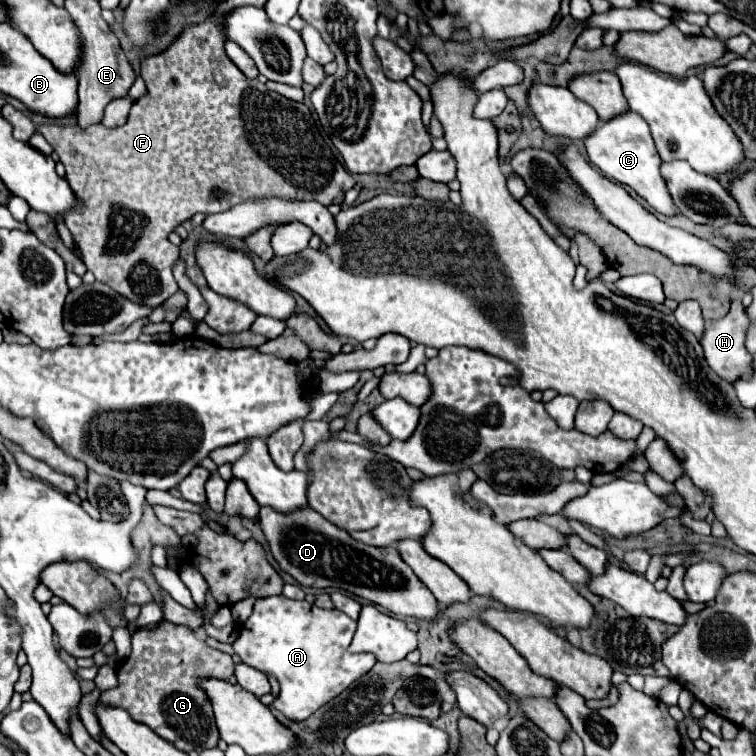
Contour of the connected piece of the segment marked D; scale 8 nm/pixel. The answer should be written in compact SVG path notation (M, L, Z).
M261 508L259 524L275 562L283 572L293 576L299 586L345 590L399 616L423 620L437 616L439 608L433 594L429 594L425 584L401 562L393 546L375 548L361 544L313 508L301 508L301 512L293 512L293 516L281 516L281 512L273 512L273 508Z

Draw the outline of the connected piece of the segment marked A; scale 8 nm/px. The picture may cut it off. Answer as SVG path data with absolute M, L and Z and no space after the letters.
M283 594L257 600L253 606L251 618L245 624L239 624L237 630L239 630L239 638L233 644L235 654L247 666L253 666L261 672L269 672L279 680L281 692L279 692L277 700L273 702L273 706L281 714L285 714L285 718L291 722L303 722L305 718L309 718L323 704L327 704L329 700L339 696L353 680L357 680L359 676L365 676L365 672L369 672L373 668L373 664L377 662L373 654L349 652L349 644L355 634L355 622L349 620L349 616L345 616L339 610L317 608L315 604L309 604L305 600L301 600L301 602L289 600Z

